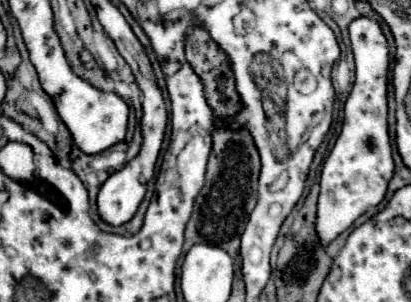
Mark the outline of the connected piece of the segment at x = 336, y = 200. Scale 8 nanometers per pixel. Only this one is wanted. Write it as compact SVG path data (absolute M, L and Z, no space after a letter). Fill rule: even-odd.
M367 16L355 18L349 24L349 34L355 54L355 84L345 102L343 130L321 172L321 192L315 220L319 244L331 244L361 214L365 214L369 206L381 204L393 176L393 154L387 120L389 46L381 26ZM369 140L377 144L375 150L369 150Z

